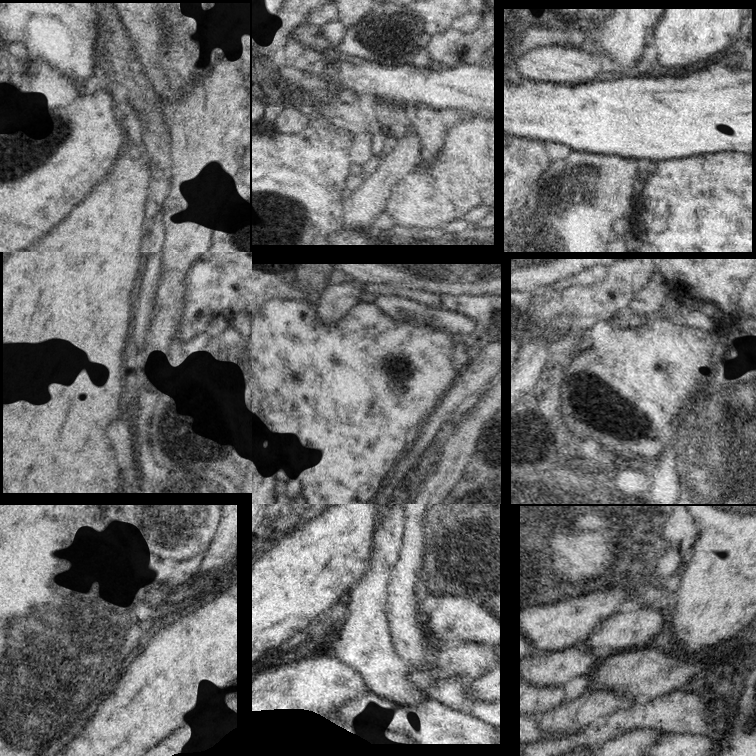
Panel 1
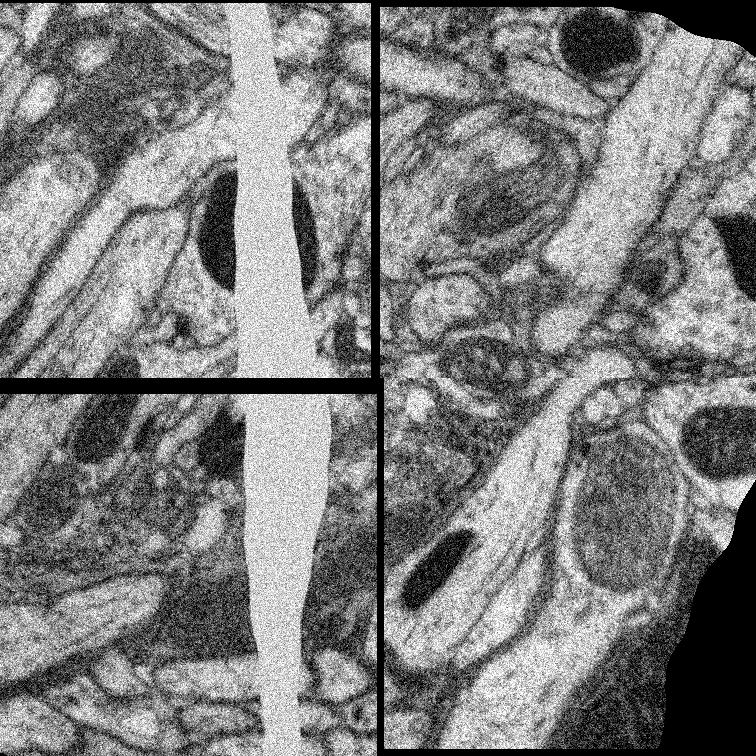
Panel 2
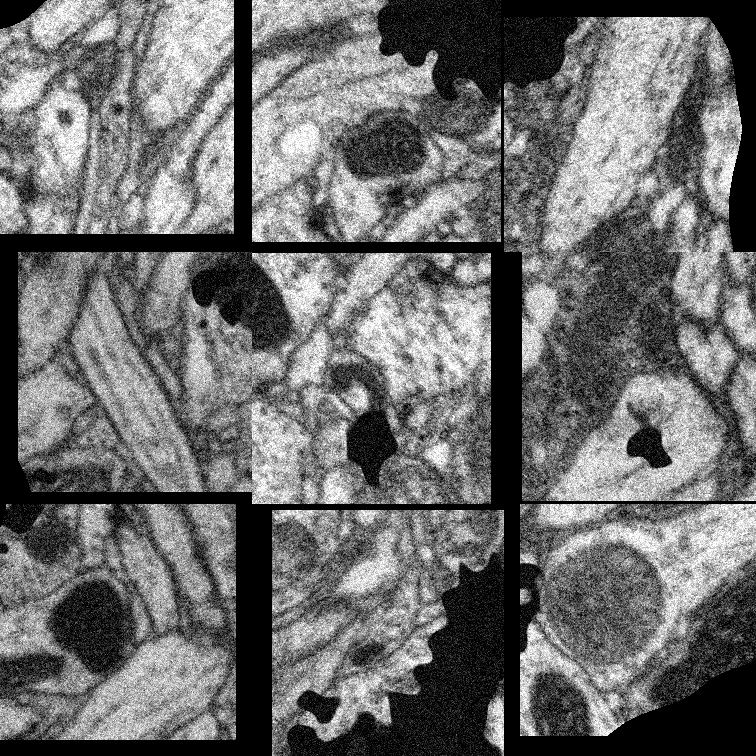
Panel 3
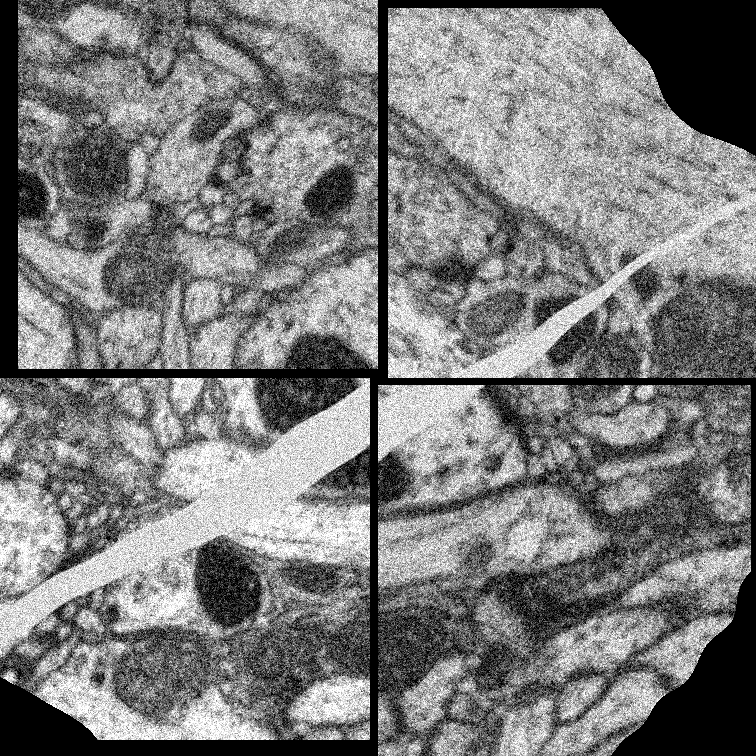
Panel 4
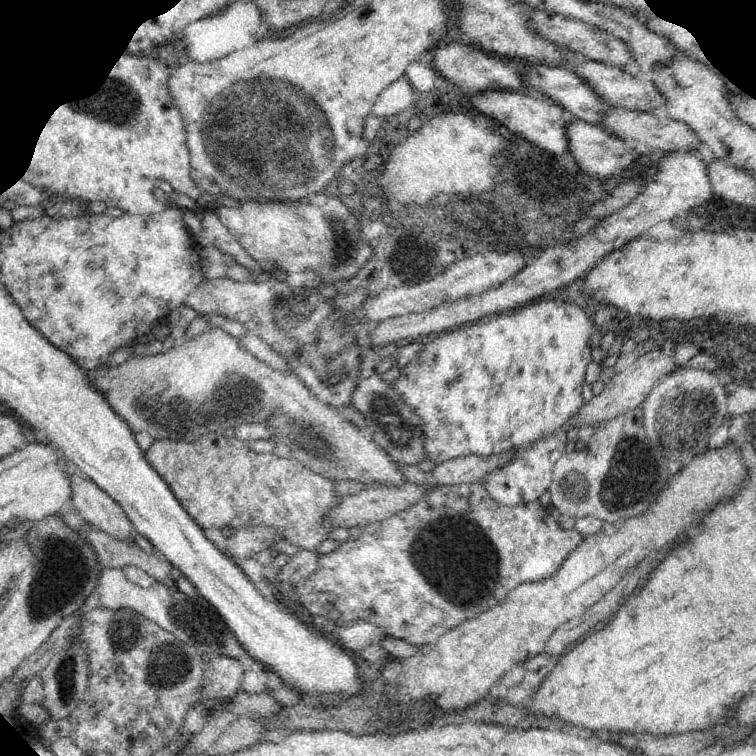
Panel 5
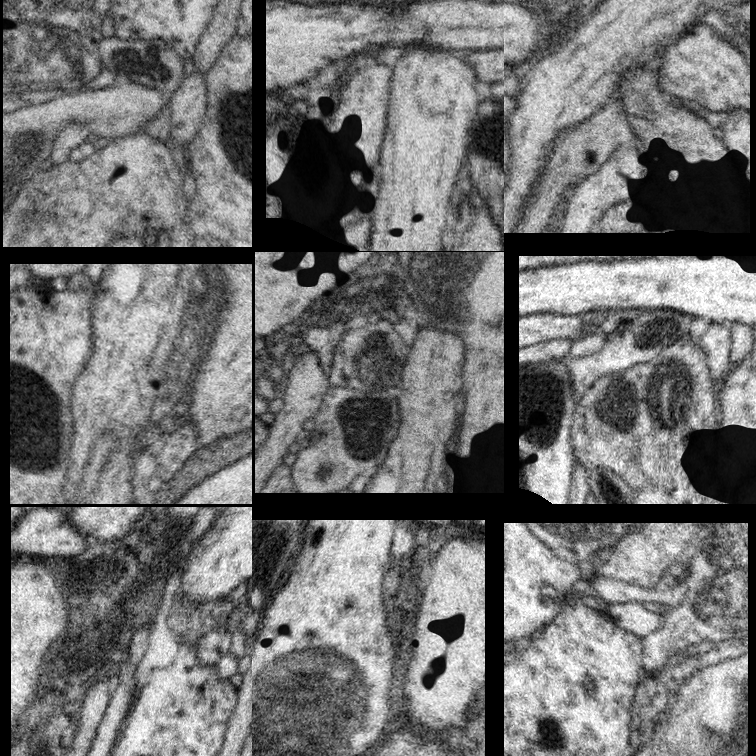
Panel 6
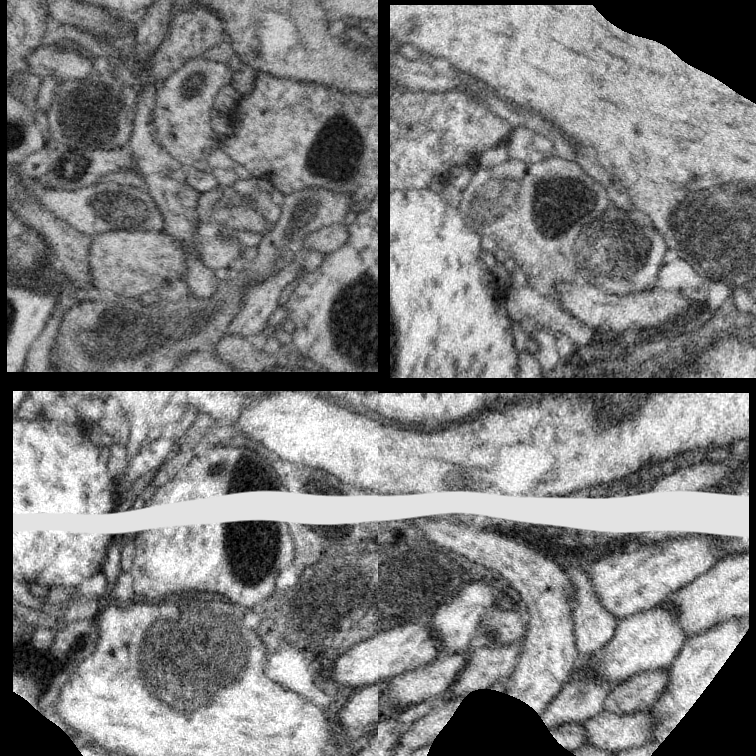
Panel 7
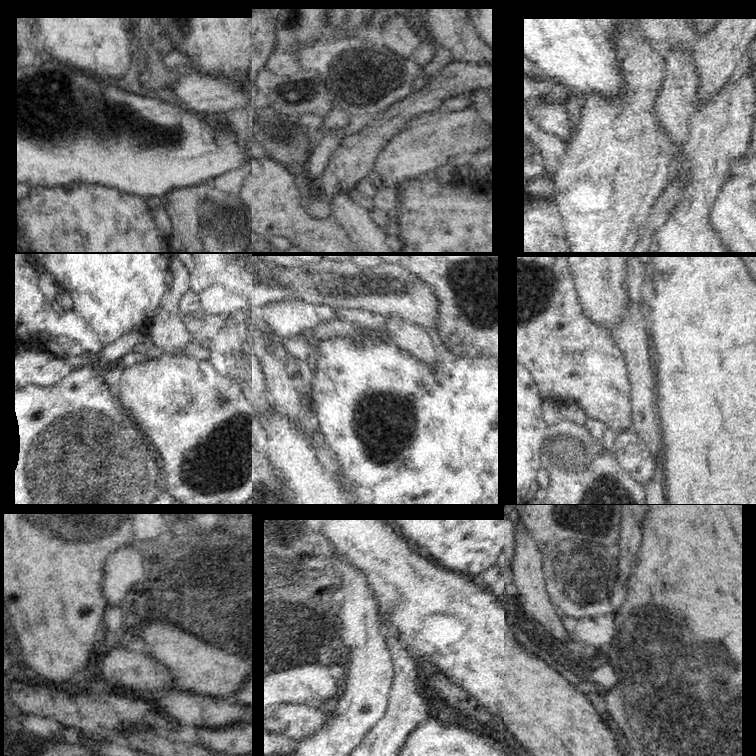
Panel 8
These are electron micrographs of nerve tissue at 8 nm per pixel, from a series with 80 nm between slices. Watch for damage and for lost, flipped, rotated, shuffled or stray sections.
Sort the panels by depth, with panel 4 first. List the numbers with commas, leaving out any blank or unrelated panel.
4, 7, 8, 1, 5, 6, 3, 2

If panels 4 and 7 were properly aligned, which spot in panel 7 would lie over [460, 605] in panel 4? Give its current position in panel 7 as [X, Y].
[459, 547]

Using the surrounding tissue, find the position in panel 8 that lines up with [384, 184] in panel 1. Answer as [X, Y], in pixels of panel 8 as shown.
[355, 226]

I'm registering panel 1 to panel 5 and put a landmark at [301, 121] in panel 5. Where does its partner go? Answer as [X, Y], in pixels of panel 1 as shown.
[731, 493]

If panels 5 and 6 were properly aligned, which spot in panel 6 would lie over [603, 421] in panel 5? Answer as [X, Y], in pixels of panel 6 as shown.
[311, 413]

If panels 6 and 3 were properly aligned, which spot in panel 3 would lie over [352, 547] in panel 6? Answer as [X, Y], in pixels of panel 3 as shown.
[739, 527]

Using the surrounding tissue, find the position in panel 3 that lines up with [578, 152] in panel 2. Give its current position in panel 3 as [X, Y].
[207, 598]

